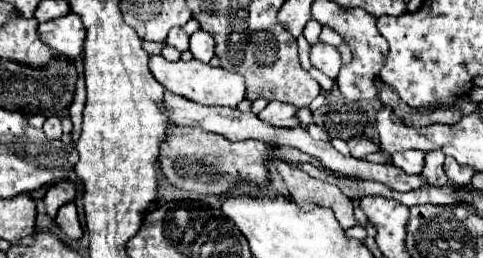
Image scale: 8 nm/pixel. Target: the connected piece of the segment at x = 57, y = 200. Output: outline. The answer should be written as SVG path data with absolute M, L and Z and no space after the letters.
M62 180L62 184L54 184L48 188L46 196L44 196L44 204L46 204L46 212L50 218L56 216L58 208L70 200L76 198L76 182L72 180Z

